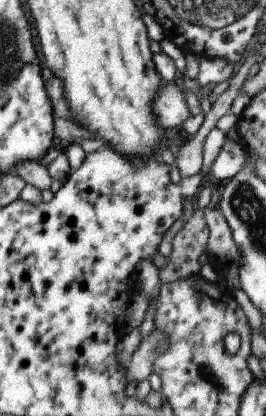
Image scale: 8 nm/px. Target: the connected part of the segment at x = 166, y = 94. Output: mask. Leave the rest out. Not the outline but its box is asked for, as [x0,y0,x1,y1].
[156,83,191,129]

